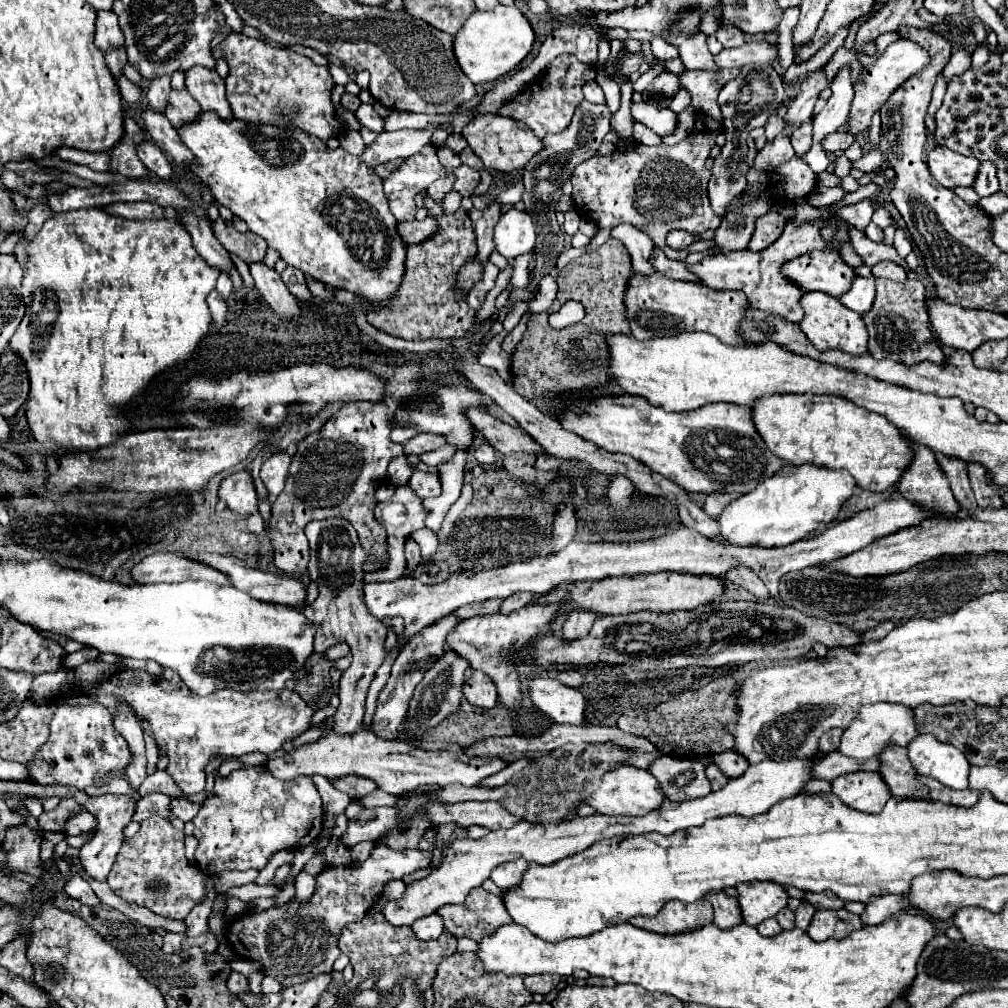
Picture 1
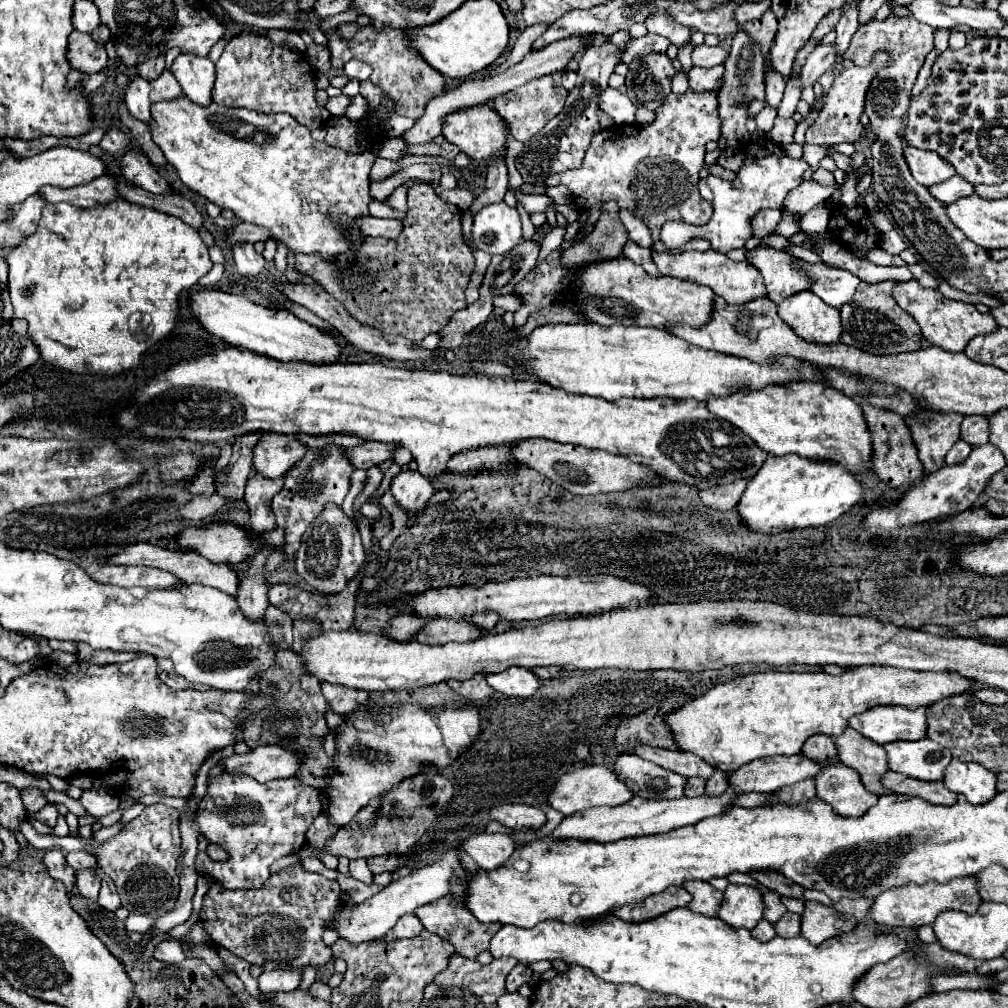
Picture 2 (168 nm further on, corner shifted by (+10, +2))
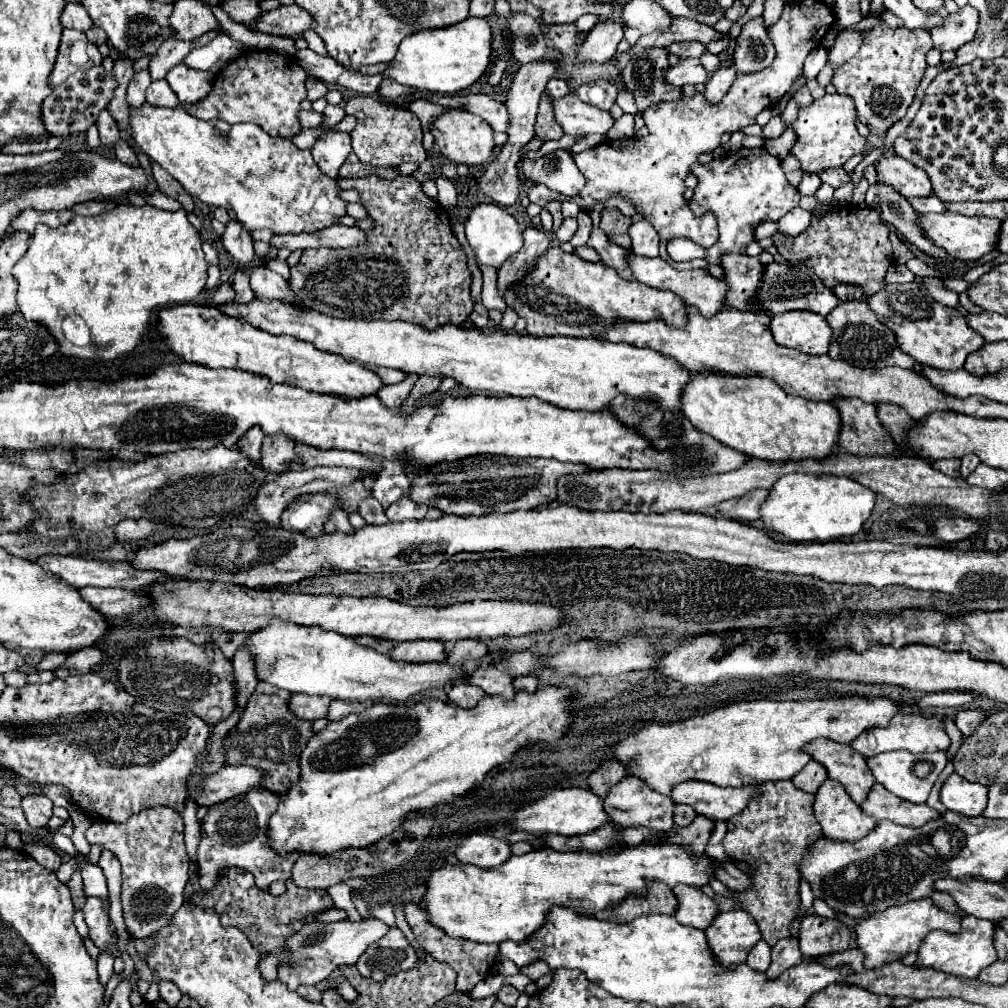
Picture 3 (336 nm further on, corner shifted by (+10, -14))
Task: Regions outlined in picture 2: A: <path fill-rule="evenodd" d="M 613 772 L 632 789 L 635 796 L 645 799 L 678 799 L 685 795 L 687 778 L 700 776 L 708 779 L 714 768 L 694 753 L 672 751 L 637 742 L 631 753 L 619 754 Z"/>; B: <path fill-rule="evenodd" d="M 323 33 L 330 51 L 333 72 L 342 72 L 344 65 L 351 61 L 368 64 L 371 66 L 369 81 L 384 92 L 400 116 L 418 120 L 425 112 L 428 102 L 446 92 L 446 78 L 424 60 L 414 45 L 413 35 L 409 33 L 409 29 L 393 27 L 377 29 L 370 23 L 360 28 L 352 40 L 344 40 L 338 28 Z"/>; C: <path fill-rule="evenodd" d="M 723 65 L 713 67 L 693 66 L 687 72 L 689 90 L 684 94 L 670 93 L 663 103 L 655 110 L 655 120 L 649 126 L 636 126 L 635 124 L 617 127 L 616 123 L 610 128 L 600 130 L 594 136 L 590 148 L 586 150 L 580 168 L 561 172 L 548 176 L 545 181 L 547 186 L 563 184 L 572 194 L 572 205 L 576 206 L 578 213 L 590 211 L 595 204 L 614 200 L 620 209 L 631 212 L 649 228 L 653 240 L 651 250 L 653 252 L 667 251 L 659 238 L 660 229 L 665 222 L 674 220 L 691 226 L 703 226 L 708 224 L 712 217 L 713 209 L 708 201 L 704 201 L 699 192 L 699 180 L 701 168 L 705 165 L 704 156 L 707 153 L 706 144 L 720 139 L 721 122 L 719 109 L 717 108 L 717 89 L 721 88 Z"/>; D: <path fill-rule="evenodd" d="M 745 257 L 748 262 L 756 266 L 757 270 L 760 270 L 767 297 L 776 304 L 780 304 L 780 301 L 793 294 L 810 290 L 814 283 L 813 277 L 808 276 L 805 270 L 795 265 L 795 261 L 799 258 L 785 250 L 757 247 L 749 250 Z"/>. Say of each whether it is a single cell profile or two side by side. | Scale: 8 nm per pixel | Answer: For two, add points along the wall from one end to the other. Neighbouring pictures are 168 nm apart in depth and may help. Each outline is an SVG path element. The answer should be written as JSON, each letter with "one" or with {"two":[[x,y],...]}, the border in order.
{"A":{"two":[[631,753],[633,752],[648,761],[676,771],[686,779]]},"B":"one","C":{"two":[[689,89],[694,91],[716,91]]},"D":"one"}

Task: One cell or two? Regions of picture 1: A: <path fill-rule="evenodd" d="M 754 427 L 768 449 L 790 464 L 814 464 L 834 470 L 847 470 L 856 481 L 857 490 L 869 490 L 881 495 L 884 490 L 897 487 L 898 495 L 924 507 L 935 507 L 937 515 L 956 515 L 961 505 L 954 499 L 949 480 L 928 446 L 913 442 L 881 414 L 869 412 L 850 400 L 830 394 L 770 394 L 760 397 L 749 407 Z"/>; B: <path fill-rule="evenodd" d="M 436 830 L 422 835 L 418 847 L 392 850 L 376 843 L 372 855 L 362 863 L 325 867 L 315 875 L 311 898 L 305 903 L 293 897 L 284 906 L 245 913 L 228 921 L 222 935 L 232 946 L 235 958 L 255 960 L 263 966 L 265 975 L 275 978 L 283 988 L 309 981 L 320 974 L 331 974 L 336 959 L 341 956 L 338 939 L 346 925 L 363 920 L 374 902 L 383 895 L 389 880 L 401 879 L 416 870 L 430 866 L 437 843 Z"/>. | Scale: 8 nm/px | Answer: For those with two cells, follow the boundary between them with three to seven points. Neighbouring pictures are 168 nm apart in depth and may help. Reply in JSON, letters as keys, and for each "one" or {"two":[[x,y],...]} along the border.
{"A":{"two":[[910,440],[909,444],[913,456],[901,474],[897,486]]},"B":"one"}

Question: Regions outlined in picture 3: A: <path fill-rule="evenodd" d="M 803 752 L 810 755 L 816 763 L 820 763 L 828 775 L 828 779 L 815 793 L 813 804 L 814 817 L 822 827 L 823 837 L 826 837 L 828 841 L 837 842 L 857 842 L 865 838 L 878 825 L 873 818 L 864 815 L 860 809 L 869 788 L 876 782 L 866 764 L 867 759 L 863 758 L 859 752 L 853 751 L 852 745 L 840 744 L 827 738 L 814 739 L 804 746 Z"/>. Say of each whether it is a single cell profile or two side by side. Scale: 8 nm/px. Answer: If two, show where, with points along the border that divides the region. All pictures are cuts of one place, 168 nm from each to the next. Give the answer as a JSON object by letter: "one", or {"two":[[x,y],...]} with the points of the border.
{"A":{"two":[[828,779],[835,779],[859,805]]}}

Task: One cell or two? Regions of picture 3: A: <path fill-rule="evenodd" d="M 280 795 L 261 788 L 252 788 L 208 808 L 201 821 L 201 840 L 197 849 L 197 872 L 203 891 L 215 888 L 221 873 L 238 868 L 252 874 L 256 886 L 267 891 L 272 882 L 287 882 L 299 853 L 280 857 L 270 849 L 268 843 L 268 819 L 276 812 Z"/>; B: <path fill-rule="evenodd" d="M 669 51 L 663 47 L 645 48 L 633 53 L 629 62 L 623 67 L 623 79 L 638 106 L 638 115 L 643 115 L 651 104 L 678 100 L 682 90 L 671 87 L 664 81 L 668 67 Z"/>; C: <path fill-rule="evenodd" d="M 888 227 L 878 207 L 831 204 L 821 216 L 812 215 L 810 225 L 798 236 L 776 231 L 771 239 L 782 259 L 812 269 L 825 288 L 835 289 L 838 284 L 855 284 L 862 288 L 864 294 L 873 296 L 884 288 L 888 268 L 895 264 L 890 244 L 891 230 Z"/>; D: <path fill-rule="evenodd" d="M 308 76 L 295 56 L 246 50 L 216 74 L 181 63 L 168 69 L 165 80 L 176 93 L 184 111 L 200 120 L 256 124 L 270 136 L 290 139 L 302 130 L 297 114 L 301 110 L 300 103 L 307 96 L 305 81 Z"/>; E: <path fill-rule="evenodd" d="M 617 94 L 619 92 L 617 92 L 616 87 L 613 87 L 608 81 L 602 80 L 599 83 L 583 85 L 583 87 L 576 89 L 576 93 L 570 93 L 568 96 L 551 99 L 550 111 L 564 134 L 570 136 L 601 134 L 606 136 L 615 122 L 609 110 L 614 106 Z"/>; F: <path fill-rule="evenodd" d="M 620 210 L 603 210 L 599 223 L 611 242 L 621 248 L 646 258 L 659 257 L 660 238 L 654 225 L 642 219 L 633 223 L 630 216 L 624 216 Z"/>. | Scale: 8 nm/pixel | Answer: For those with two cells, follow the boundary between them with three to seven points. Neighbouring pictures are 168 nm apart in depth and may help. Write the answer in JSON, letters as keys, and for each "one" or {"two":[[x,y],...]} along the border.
{"A":"one","B":"one","C":"one","D":{"two":[[216,74],[208,93],[202,99],[196,103],[185,103],[183,105]]},"E":{"two":[[574,95],[600,109],[608,111]]},"F":{"two":[[632,222],[628,228],[631,250]]}}

